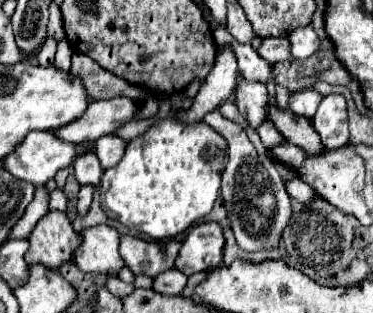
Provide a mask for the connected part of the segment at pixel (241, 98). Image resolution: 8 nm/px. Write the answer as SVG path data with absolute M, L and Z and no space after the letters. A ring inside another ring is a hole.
M239 80L239 86L235 90L237 108L247 120L251 130L257 130L263 122L267 122L269 114L269 94L267 88L261 82L247 82Z

